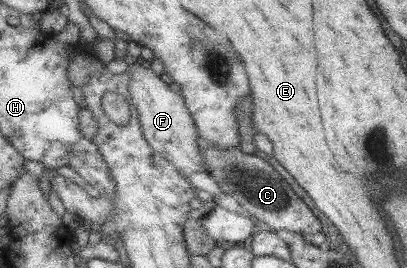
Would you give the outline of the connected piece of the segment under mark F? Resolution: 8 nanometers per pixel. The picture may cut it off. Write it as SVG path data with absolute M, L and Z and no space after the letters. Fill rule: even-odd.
M136 60L129 68L129 86L131 104L137 111L140 130L149 147L171 164L183 178L195 172L206 170L202 160L202 149L198 146L196 125L189 116L181 94L169 90L153 71L144 69L140 60Z

